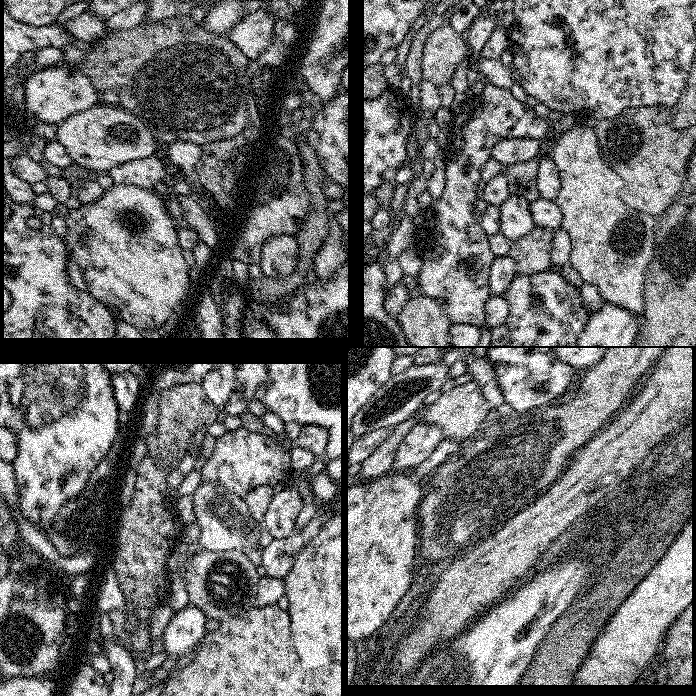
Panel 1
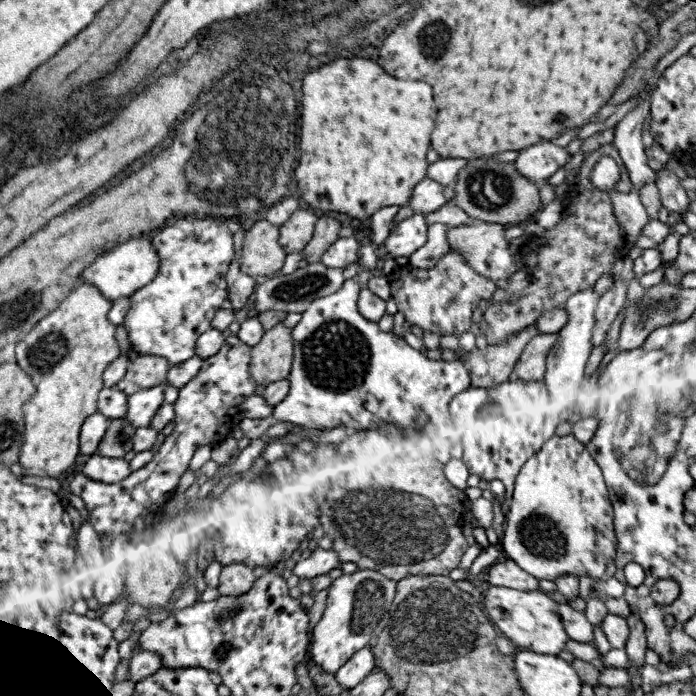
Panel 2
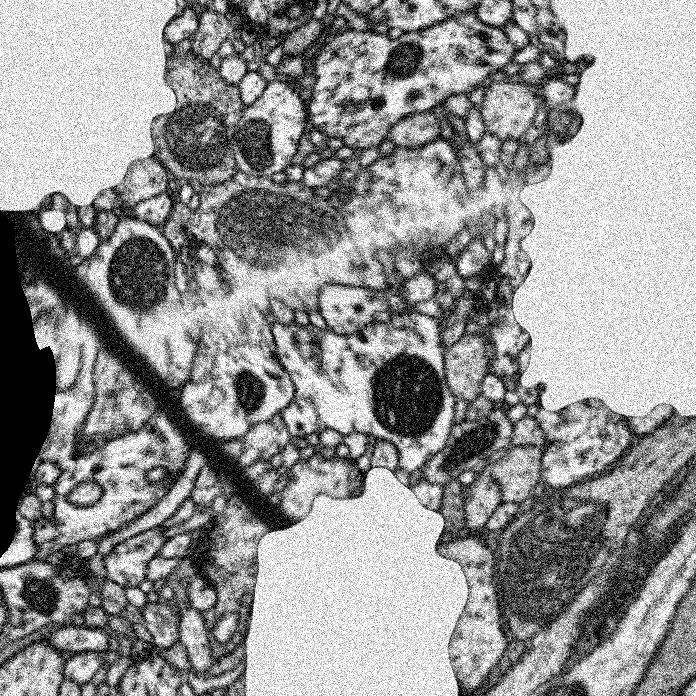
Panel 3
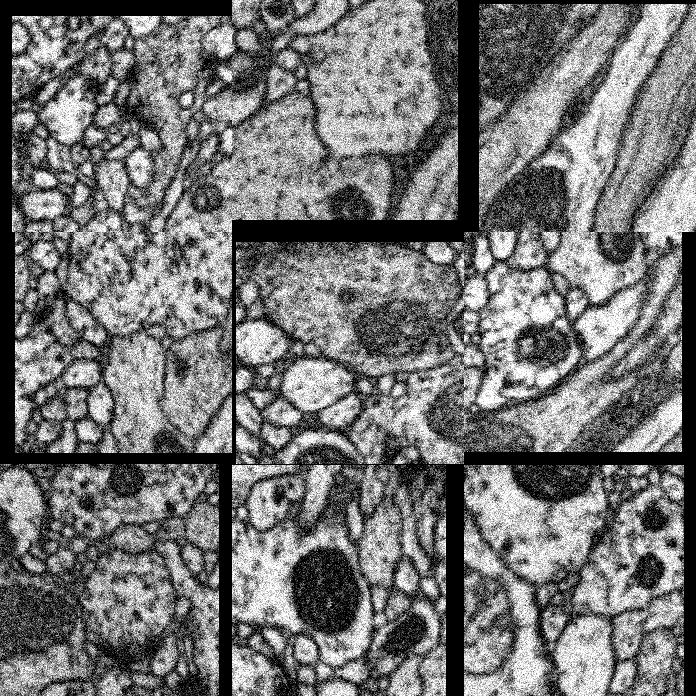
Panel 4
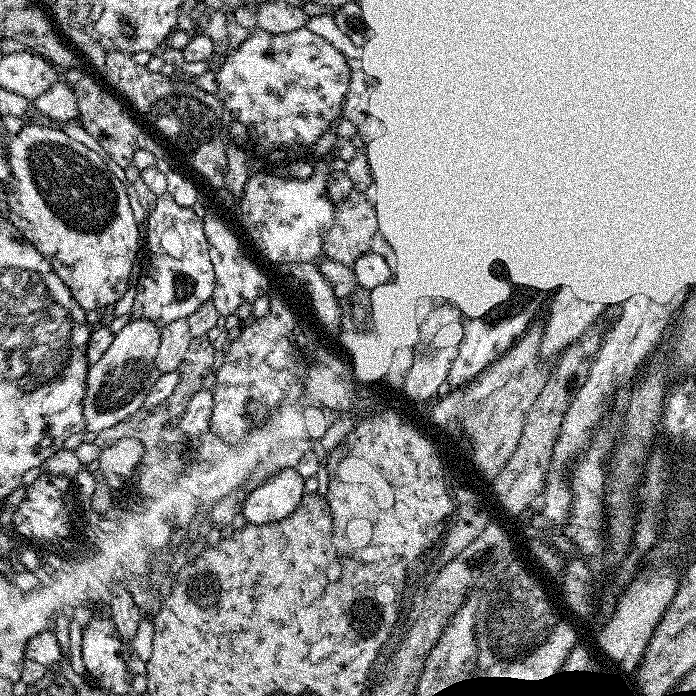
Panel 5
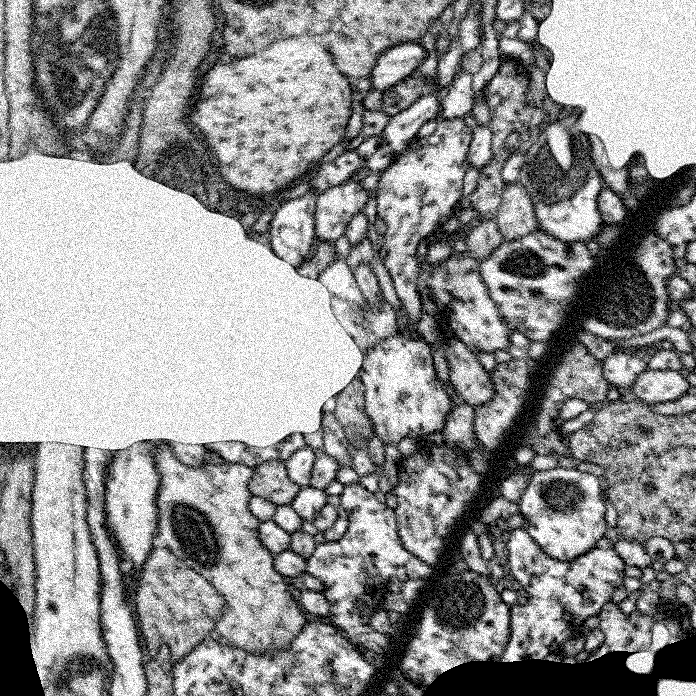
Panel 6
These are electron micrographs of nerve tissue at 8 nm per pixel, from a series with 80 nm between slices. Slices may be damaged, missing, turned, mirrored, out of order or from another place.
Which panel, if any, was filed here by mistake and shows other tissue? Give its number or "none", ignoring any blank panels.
none

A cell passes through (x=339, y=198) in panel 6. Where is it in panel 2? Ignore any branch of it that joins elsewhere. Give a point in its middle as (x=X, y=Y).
(x=342, y=252)

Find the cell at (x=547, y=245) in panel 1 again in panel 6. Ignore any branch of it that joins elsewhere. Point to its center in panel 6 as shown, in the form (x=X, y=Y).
(x=273, y=482)

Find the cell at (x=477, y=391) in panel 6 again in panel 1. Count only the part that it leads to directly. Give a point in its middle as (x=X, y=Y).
(x=281, y=255)

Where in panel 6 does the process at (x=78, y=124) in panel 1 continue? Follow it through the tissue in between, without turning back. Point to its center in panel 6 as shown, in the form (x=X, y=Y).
(x=654, y=385)

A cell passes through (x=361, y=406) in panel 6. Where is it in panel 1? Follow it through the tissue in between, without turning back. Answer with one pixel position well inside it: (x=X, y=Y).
(x=425, y=326)

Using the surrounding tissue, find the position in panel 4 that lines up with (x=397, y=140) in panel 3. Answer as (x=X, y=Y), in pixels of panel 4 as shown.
(x=121, y=545)

